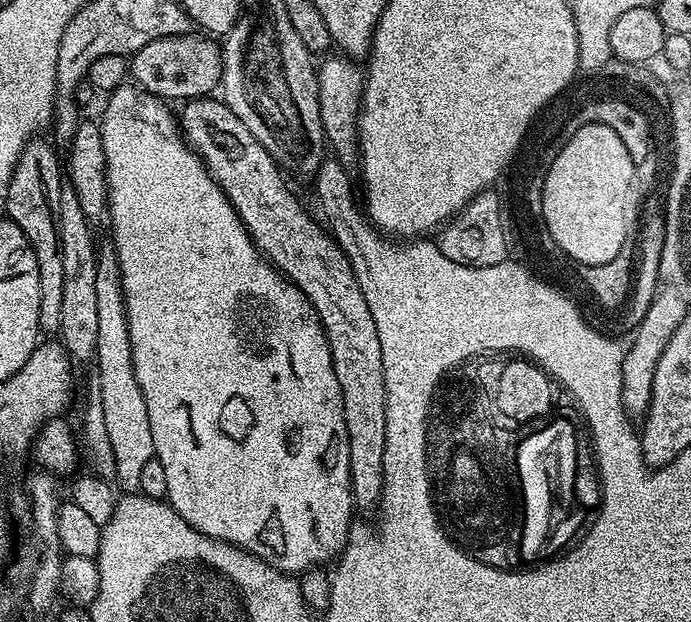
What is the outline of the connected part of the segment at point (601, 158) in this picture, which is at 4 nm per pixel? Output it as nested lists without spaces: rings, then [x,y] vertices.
[[[584,125],[577,132],[572,133],[572,137],[562,146],[560,153],[554,158],[553,164],[548,168],[548,173],[544,180],[544,189],[541,194],[541,212],[540,216],[544,219],[544,226],[548,229],[548,232],[558,247],[565,252],[572,259],[576,259],[580,263],[586,264],[604,264],[610,262],[612,258],[617,257],[618,252],[622,248],[622,244],[627,239],[632,238],[634,235],[630,232],[630,229],[638,224],[638,217],[636,215],[640,212],[640,200],[636,197],[636,192],[632,189],[632,183],[636,180],[636,172],[638,172],[637,164],[631,160],[630,154],[626,152],[626,148],[622,144],[622,139],[618,134],[606,125]]]

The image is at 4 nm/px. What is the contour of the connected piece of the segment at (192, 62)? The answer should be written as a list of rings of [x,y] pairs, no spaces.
[[[204,34],[160,36],[154,42],[146,42],[142,50],[130,57],[130,76],[145,92],[160,97],[165,102],[187,102],[208,98],[221,87],[224,78],[222,48],[215,39]]]

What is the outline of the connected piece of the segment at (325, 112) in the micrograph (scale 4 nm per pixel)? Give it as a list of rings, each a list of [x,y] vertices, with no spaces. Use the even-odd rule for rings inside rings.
[[[335,54],[336,56],[329,55],[327,58],[329,60],[319,61],[318,67],[316,69],[316,85],[318,86],[318,114],[322,118],[322,130],[324,131],[324,139],[327,142],[327,145],[332,149],[336,150],[335,155],[338,157],[341,164],[345,166],[352,166],[357,163],[358,153],[360,150],[360,107],[364,104],[364,81],[366,79],[366,72],[363,67],[360,68],[355,59],[349,58],[343,54]]]

